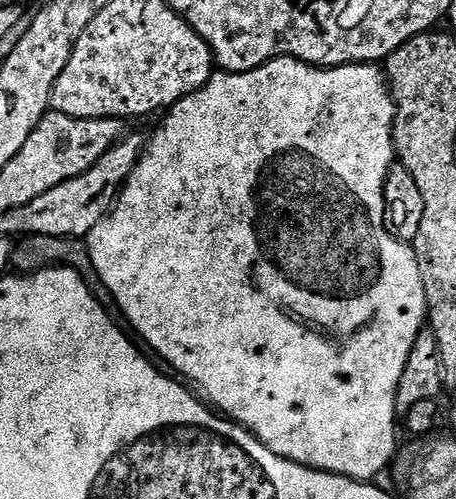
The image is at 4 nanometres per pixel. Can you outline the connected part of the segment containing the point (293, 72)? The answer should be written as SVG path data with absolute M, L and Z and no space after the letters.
M274 58L272 62L266 62L264 66L258 66L256 70L250 70L244 74L212 73L211 79L200 90L175 103L162 115L162 118L163 127L144 145L143 155L120 190L111 213L103 219L100 226L93 228L93 232L85 239L90 269L92 271L95 269L99 273L104 288L115 297L115 302L119 305L120 312L127 317L128 324L176 370L174 373L184 374L184 376L179 375L184 379L192 378L211 397L210 405L216 411L222 412L231 421L247 427L261 444L265 444L265 448L269 448L269 452L302 466L308 466L310 470L324 470L326 474L340 474L342 478L351 478L355 482L370 483L382 470L384 473L390 467L397 453L397 442L387 438L387 422L396 421L397 384L401 380L401 372L405 372L405 360L409 360L409 352L420 330L424 329L427 322L425 284L421 284L421 268L417 268L415 247L401 241L391 233L387 221L387 205L383 202L383 185L387 179L387 171L396 161L395 131L393 129L395 101L391 99L391 87L387 84L386 73L375 64L324 68L313 66L310 62L300 62L297 58Z

